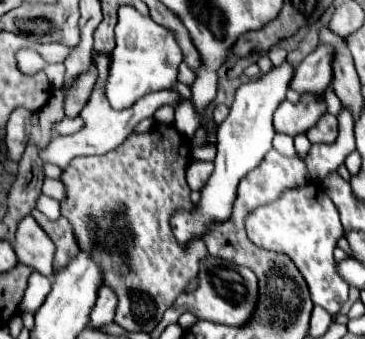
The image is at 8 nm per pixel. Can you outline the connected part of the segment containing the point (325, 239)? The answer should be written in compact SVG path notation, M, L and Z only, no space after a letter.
M312 182L302 188L292 188L282 194L272 204L256 208L256 212L246 218L248 238L260 248L288 254L294 264L300 268L302 276L308 282L314 304L322 306L332 316L340 312L342 304L348 300L348 284L334 270L334 246L342 236L340 212L334 202L326 196L322 184Z

